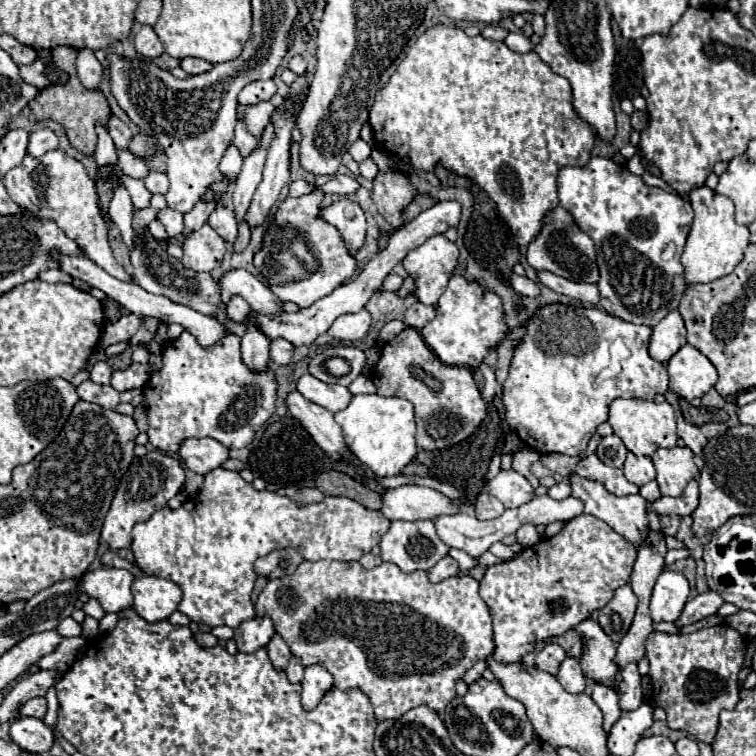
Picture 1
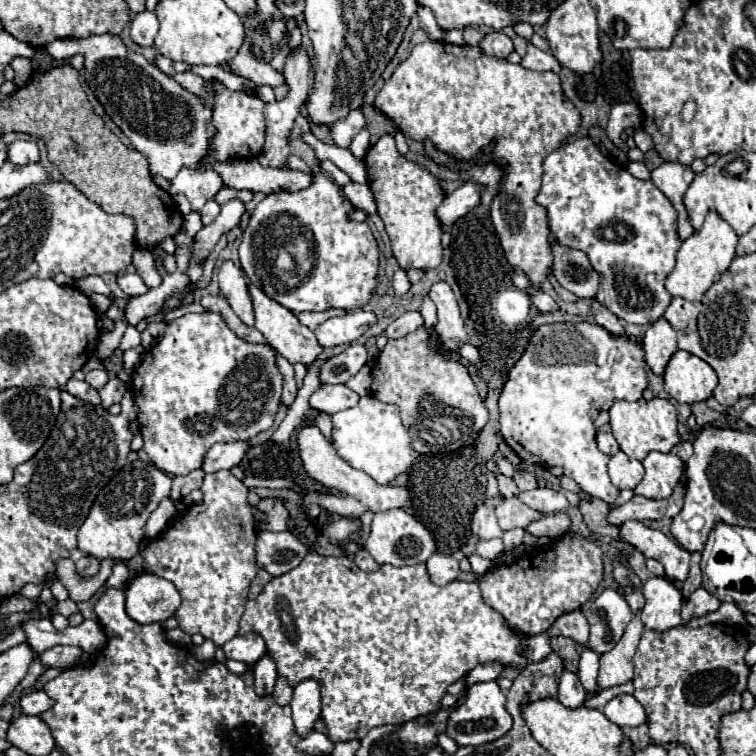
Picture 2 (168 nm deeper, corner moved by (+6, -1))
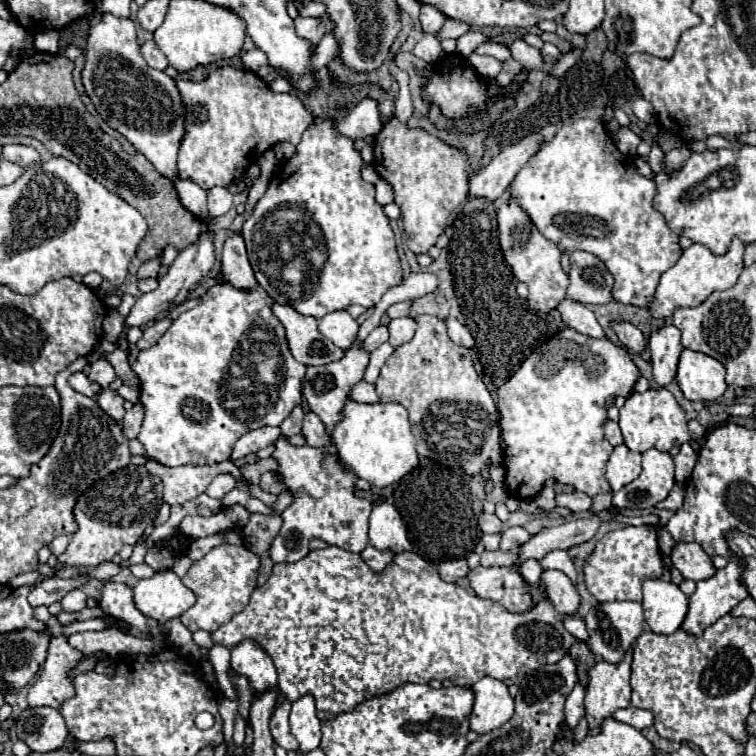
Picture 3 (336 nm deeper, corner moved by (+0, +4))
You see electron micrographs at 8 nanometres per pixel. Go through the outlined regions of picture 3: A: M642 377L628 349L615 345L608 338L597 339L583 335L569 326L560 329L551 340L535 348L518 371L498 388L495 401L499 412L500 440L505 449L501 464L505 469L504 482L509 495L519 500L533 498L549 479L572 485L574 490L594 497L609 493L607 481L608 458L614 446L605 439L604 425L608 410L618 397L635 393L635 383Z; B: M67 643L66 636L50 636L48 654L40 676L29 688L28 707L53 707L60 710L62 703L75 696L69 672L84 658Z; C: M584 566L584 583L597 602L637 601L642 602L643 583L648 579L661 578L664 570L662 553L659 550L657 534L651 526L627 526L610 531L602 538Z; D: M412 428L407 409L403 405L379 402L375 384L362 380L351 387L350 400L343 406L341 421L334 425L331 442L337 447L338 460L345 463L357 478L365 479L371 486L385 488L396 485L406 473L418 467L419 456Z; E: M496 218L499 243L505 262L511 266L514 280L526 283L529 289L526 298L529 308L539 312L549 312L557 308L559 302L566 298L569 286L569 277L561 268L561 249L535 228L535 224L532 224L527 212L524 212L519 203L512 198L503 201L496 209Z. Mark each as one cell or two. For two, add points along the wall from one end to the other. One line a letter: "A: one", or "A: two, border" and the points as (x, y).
A: one
B: one
C: one
D: two, border (350, 400), (366, 403), (378, 402)
E: one

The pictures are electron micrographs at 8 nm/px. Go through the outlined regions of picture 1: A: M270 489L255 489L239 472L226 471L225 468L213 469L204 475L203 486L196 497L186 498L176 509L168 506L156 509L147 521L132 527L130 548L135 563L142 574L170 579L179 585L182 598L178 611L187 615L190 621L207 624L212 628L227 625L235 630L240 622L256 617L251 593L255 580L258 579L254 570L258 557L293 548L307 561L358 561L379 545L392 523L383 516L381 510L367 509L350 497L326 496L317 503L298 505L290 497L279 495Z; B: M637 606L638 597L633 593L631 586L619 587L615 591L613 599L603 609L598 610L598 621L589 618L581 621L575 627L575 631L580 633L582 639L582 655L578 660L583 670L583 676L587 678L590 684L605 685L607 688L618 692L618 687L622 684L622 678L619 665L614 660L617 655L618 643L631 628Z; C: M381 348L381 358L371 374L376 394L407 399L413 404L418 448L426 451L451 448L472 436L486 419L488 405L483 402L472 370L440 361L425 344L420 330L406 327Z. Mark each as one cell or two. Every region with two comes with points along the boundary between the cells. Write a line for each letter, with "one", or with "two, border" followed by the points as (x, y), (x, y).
A: one
B: two, border (598, 621), (598, 624), (617, 643)
C: one

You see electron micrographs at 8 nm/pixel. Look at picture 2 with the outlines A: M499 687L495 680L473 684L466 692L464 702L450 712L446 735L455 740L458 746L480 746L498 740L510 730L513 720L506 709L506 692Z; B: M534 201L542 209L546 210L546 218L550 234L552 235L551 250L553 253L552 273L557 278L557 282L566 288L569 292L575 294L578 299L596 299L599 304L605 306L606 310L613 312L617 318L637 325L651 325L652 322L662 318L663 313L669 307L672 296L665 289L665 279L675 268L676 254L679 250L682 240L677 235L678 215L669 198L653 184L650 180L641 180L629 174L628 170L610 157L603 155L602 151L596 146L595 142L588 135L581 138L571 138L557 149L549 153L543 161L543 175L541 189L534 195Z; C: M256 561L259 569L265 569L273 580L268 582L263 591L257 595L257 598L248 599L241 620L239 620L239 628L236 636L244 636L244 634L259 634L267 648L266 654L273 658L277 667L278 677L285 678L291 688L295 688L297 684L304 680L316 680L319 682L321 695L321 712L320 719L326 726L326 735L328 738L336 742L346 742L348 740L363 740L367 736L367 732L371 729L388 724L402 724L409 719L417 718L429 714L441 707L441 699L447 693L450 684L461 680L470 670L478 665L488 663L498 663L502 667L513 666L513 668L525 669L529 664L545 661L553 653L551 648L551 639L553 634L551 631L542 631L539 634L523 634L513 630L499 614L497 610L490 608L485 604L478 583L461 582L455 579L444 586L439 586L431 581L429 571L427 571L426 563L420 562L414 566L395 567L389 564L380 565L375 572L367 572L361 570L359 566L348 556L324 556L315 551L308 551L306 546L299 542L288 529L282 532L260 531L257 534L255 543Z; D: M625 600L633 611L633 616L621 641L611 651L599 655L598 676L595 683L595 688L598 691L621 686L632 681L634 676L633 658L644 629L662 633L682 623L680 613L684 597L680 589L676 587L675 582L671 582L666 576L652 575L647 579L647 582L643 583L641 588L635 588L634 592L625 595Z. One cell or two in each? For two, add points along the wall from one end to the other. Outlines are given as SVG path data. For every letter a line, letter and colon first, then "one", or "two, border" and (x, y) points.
A: one
B: two, border (553, 240), (581, 250), (586, 255), (599, 277), (595, 298)
C: two, border (308, 551), (291, 569), (274, 577)
D: two, border (641, 588), (644, 604), (639, 616), (644, 628)

